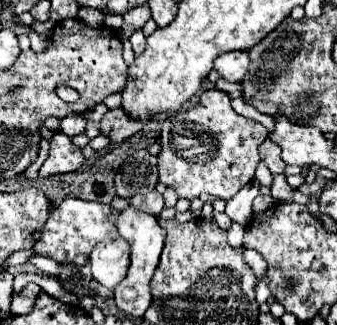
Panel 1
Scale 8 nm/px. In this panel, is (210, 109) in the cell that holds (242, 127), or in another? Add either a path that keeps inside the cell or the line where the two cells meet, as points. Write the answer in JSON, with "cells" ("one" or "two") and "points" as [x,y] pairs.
{"cells":"one","points":[[225,118]]}

